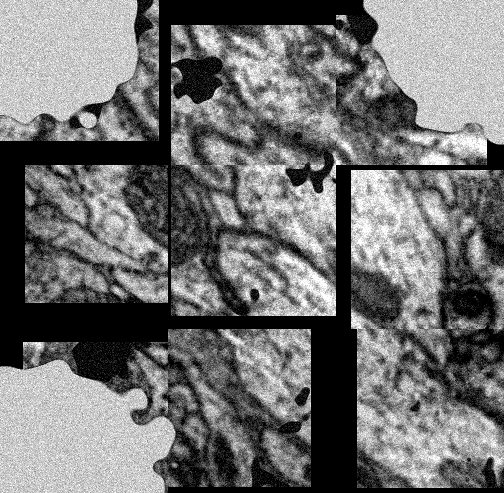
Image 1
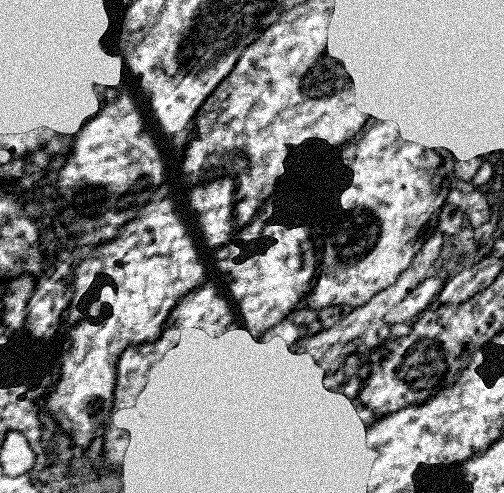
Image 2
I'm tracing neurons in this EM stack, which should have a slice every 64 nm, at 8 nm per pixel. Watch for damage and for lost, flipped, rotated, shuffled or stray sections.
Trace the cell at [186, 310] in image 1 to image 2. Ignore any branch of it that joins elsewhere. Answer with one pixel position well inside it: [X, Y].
[328, 317]

